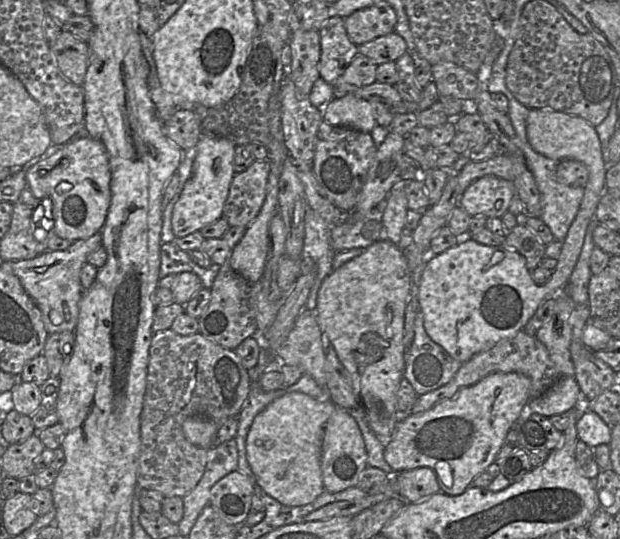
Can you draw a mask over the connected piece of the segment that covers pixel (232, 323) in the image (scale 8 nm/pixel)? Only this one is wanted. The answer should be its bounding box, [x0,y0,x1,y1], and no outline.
[197,262,257,350]

